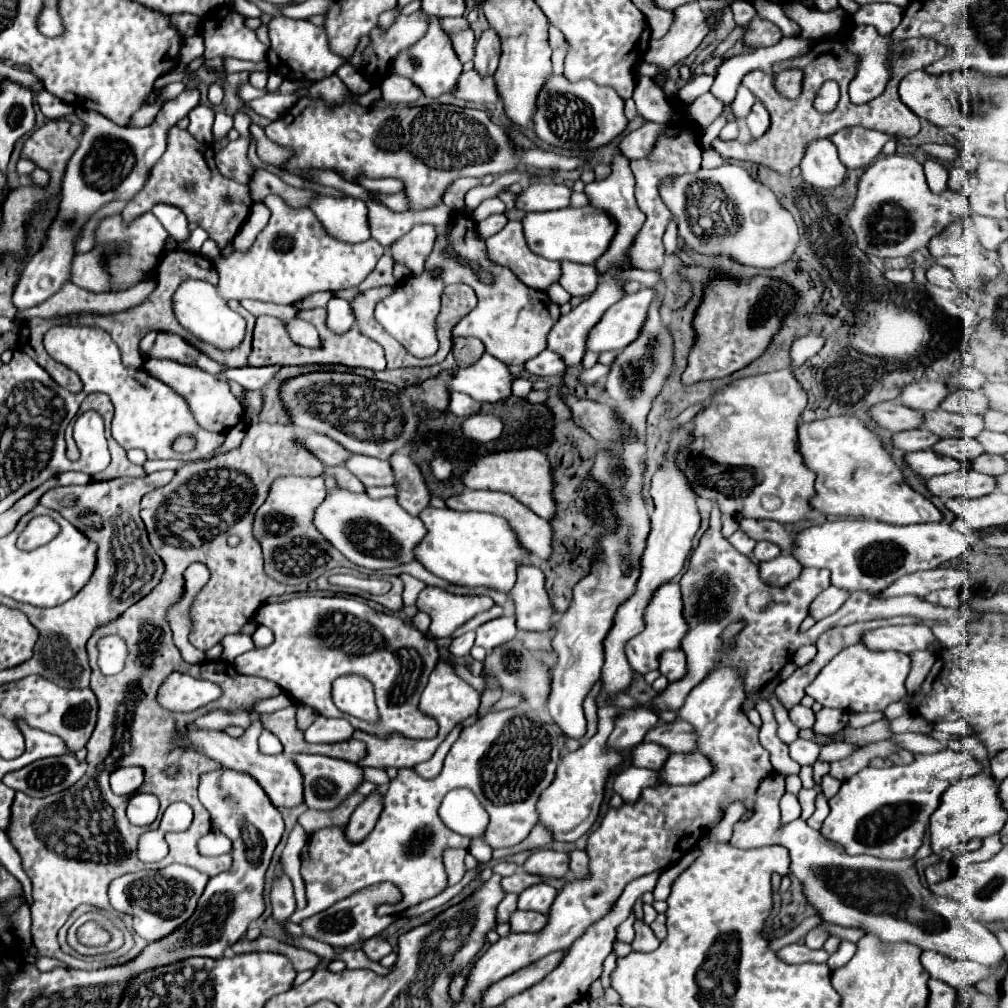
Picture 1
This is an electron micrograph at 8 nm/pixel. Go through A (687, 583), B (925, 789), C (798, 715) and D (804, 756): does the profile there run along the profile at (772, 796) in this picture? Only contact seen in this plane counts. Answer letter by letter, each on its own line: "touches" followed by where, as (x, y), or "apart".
A: touches (780, 773)
B: touches (860, 854)
C: apart
D: apart

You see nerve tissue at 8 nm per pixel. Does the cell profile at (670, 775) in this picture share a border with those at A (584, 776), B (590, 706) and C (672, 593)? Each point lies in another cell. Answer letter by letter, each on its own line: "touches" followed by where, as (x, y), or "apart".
A: apart
B: apart
C: apart

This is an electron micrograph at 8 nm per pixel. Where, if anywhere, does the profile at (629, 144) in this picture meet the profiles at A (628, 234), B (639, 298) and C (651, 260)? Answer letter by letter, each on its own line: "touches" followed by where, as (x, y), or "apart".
A: touches (625, 156)
B: apart
C: touches (652, 148)

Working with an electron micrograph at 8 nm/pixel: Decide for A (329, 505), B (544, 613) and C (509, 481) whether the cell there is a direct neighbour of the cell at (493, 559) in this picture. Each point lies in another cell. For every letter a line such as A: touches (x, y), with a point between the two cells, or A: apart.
A: touches (422, 539)
B: touches (516, 573)
C: apart

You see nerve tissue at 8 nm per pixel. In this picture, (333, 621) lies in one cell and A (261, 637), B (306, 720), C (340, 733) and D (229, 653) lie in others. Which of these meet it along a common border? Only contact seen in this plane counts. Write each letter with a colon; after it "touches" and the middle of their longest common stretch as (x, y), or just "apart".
A: touches (272, 634)
B: touches (309, 707)
C: touches (339, 717)
D: touches (242, 653)

